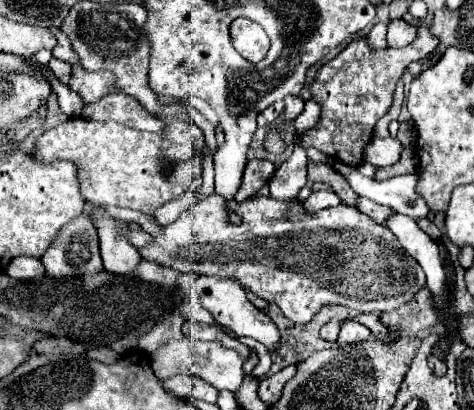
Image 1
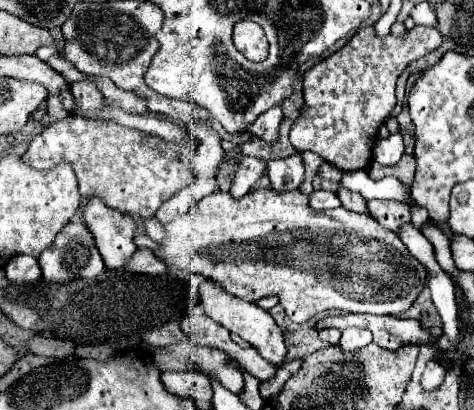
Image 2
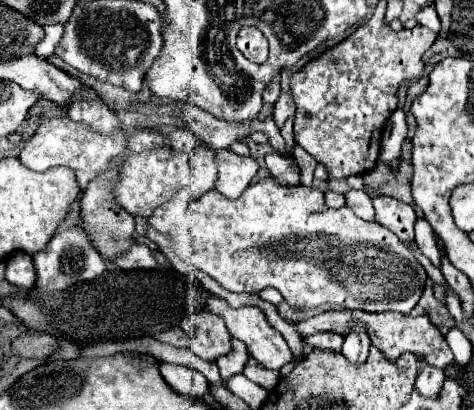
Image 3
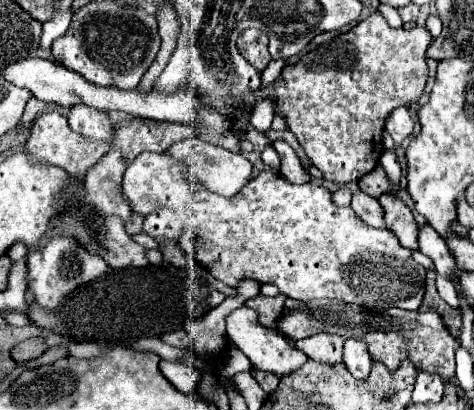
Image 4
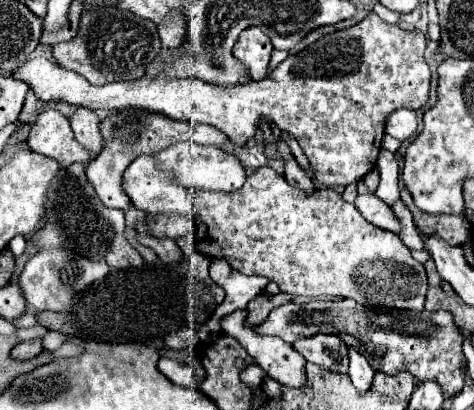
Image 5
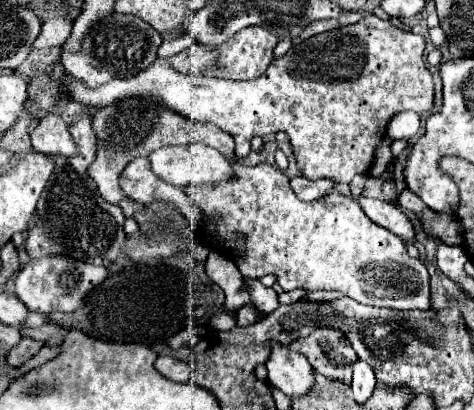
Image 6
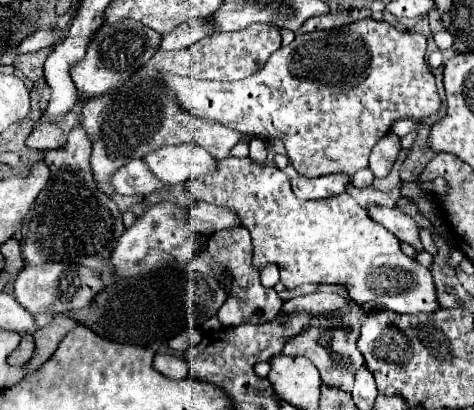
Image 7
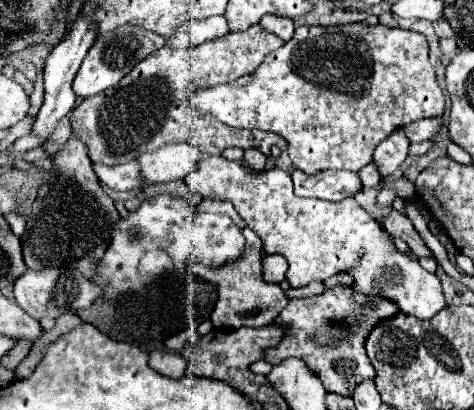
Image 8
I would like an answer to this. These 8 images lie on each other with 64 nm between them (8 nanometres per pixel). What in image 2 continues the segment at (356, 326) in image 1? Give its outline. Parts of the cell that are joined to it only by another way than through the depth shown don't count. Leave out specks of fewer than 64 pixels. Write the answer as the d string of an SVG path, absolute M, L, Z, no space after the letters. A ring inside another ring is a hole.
M346 328L340 338L340 348L342 350L360 350L372 342L372 334L368 330L360 328Z

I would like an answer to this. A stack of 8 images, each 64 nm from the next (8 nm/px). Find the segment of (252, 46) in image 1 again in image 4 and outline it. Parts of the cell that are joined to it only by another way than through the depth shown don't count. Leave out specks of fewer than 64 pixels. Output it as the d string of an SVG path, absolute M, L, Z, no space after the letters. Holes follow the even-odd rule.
M246 28L238 36L238 50L240 54L258 70L264 70L270 62L268 54L268 36L256 28Z

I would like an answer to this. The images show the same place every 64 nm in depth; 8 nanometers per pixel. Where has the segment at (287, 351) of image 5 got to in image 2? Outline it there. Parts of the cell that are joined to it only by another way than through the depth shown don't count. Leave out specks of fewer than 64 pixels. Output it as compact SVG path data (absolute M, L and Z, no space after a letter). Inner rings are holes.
M204 280L198 286L198 294L200 294L200 304L202 304L206 316L210 316L218 324L222 324L226 330L230 330L230 332L238 334L240 338L244 338L246 342L250 342L258 350L258 354L262 358L266 358L270 364L278 364L278 362L284 360L286 346L284 346L282 332L276 326L274 318L266 310L262 310L262 308L254 306L252 302L246 302L246 300L242 300L238 296L232 296L230 292L224 290L222 284L212 282L212 280Z

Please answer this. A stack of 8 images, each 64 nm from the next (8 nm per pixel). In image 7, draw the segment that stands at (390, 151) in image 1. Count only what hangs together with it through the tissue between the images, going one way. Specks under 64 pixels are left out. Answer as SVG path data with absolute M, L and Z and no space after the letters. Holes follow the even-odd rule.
M404 118L404 120L396 120L394 124L392 124L392 134L396 134L398 138L402 138L402 136L406 136L406 134L410 134L412 130L416 130L416 126L418 126L418 120L414 120L414 118Z

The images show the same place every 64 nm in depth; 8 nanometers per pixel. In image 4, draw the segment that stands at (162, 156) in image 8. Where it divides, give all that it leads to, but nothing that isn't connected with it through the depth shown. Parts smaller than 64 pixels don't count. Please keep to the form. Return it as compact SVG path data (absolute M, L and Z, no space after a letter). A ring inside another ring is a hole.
M182 138L168 148L168 154L186 162L186 166L188 166L186 176L188 176L190 182L202 182L210 192L226 196L226 198L236 196L252 178L252 168L254 166L252 166L250 160L246 160L242 154L230 152L222 146L204 142L200 138Z

